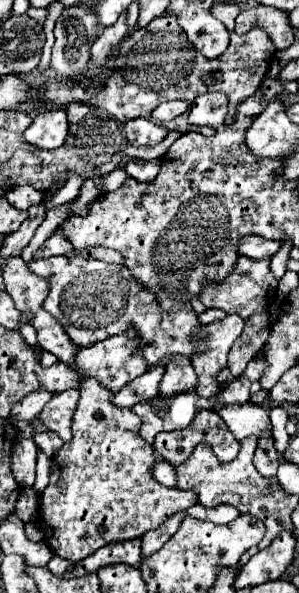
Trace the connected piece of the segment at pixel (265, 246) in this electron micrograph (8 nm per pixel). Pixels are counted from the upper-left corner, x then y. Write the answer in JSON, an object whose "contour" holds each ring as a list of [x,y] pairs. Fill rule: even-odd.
{"contour":[[[257,235],[241,237],[237,243],[237,255],[253,257],[253,259],[271,259],[281,247],[281,241],[269,241],[261,239]]]}

